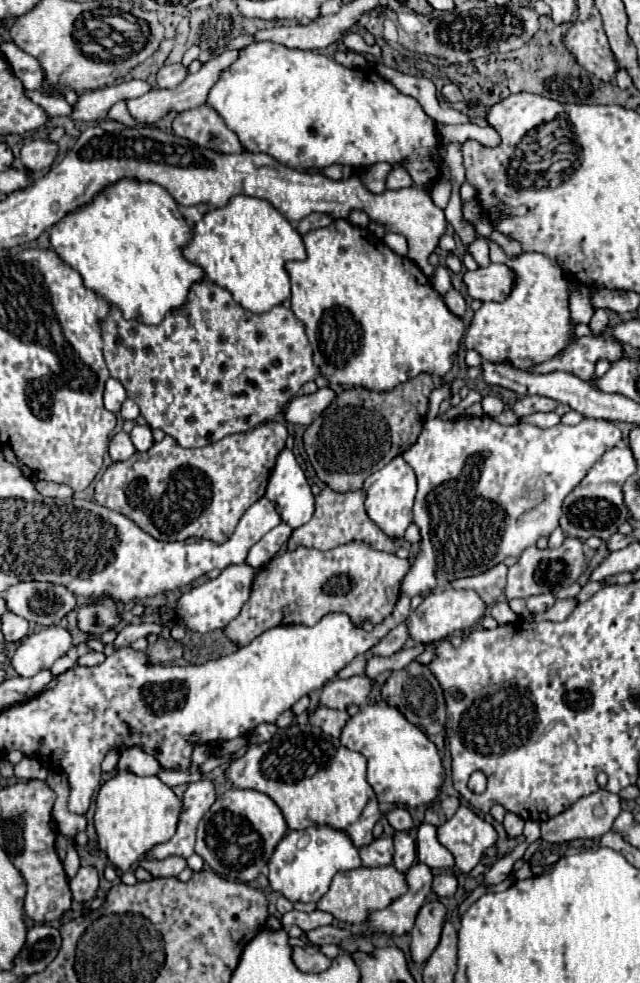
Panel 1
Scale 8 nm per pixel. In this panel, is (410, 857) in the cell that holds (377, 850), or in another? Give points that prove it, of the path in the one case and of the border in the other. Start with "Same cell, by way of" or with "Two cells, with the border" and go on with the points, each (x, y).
Two cells, with the border (390, 834), (394, 844), (393, 864)

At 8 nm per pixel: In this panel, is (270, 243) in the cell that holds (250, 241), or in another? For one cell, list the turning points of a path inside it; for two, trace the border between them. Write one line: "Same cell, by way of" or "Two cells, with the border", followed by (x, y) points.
Same cell, by way of (259, 235), (268, 245)

